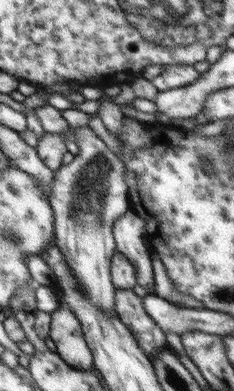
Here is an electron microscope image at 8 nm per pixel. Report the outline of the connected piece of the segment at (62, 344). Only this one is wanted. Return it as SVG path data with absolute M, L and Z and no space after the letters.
M62 304L57 310L54 310L51 316L50 337L56 344L58 355L69 366L77 370L92 370L94 366L93 355L86 343L81 324L79 324L79 319L67 308L67 306L65 306L65 304Z

